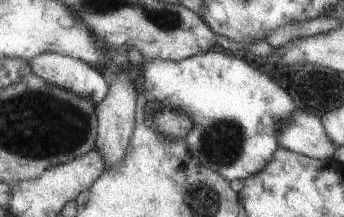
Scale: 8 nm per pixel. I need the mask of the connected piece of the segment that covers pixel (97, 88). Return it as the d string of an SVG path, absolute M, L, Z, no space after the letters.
M44 52L30 60L34 75L46 82L88 98L94 106L108 96L110 84L100 71L77 58Z

